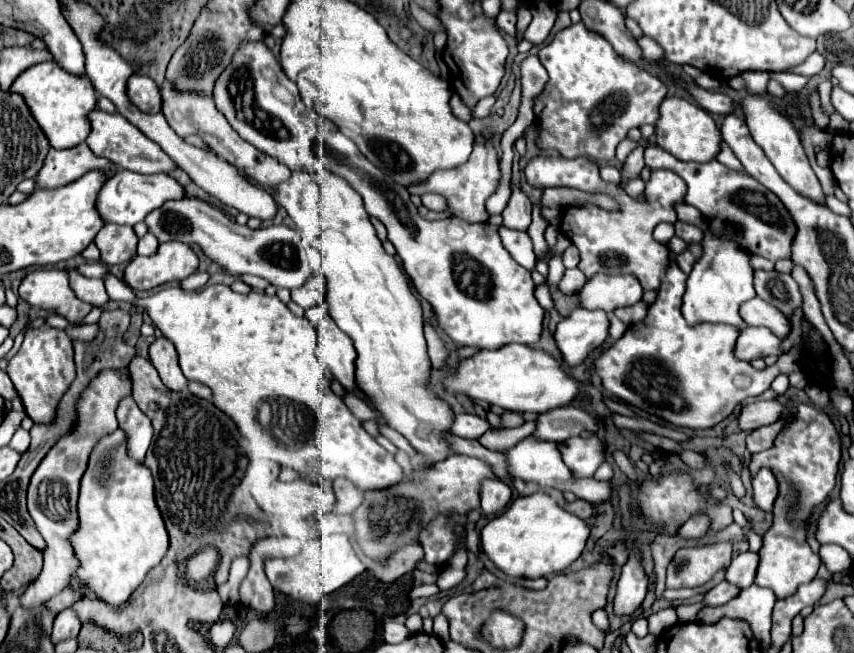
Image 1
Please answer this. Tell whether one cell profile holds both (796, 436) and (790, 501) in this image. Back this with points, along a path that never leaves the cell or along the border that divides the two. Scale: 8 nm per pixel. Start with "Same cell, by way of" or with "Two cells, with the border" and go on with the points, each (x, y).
Same cell, by way of (787, 445)

